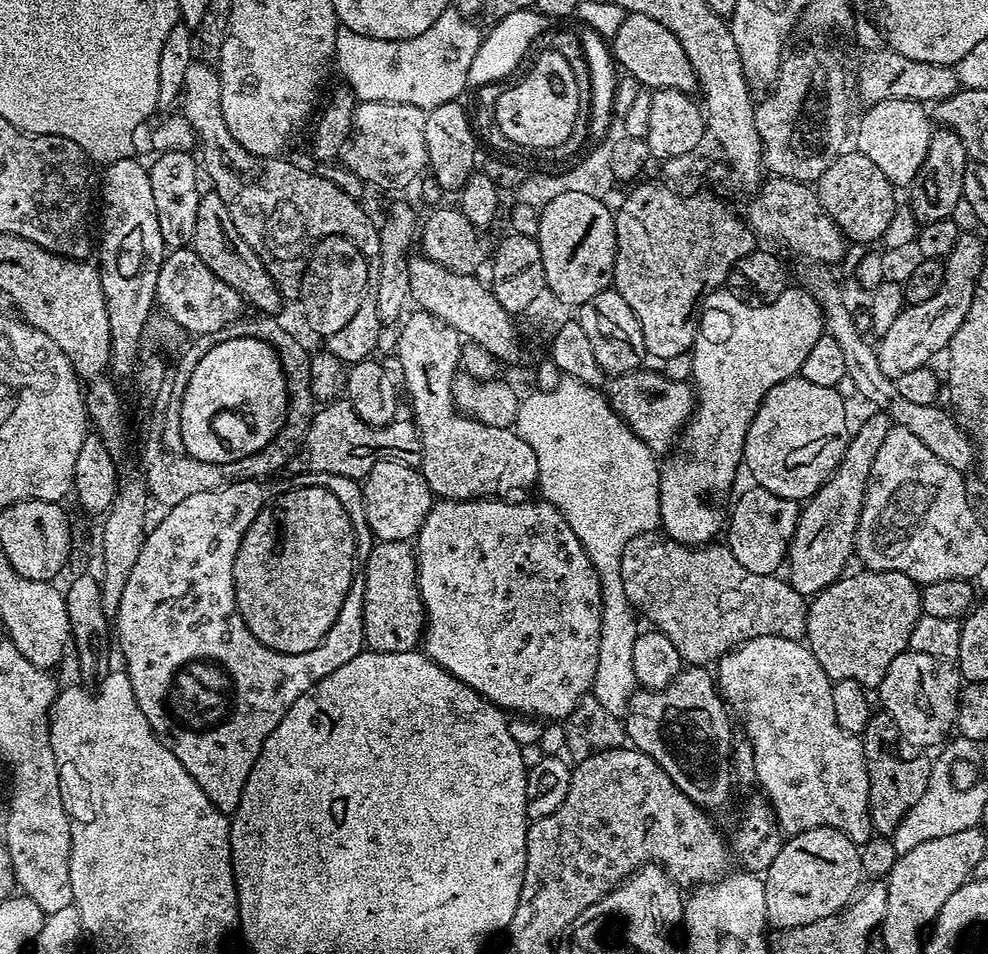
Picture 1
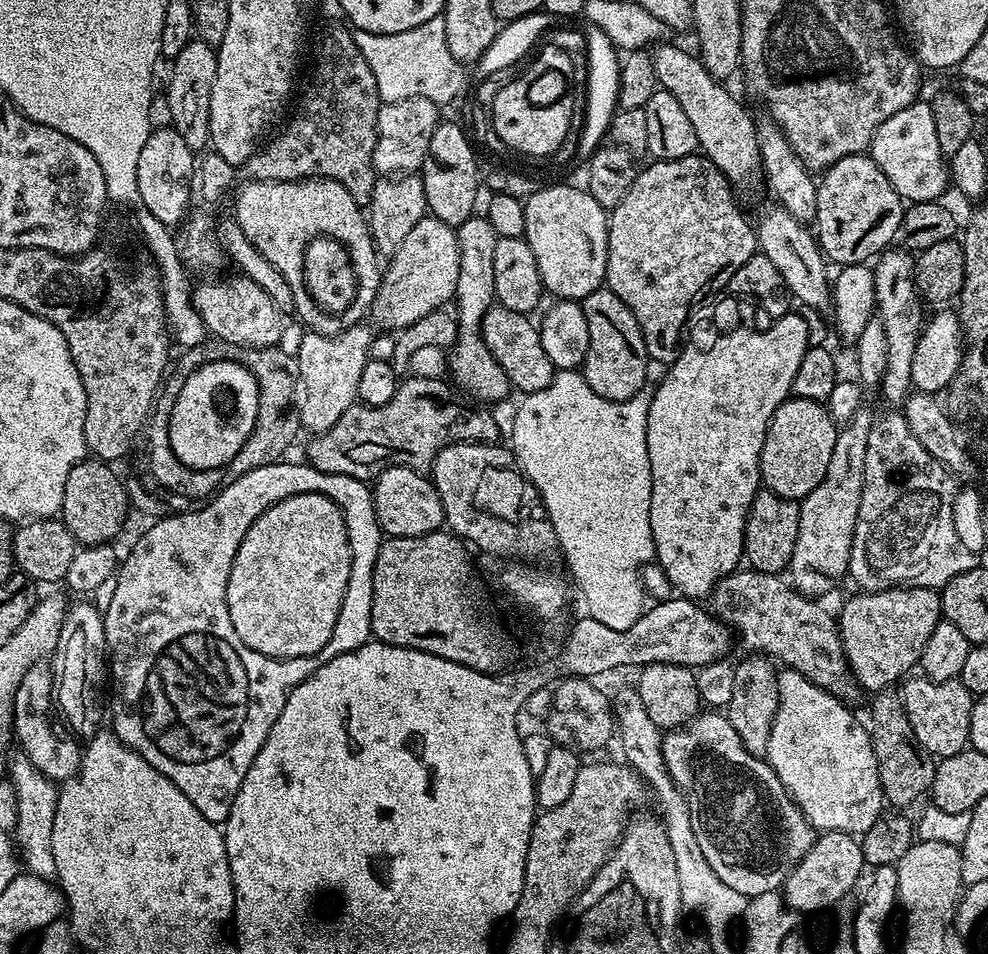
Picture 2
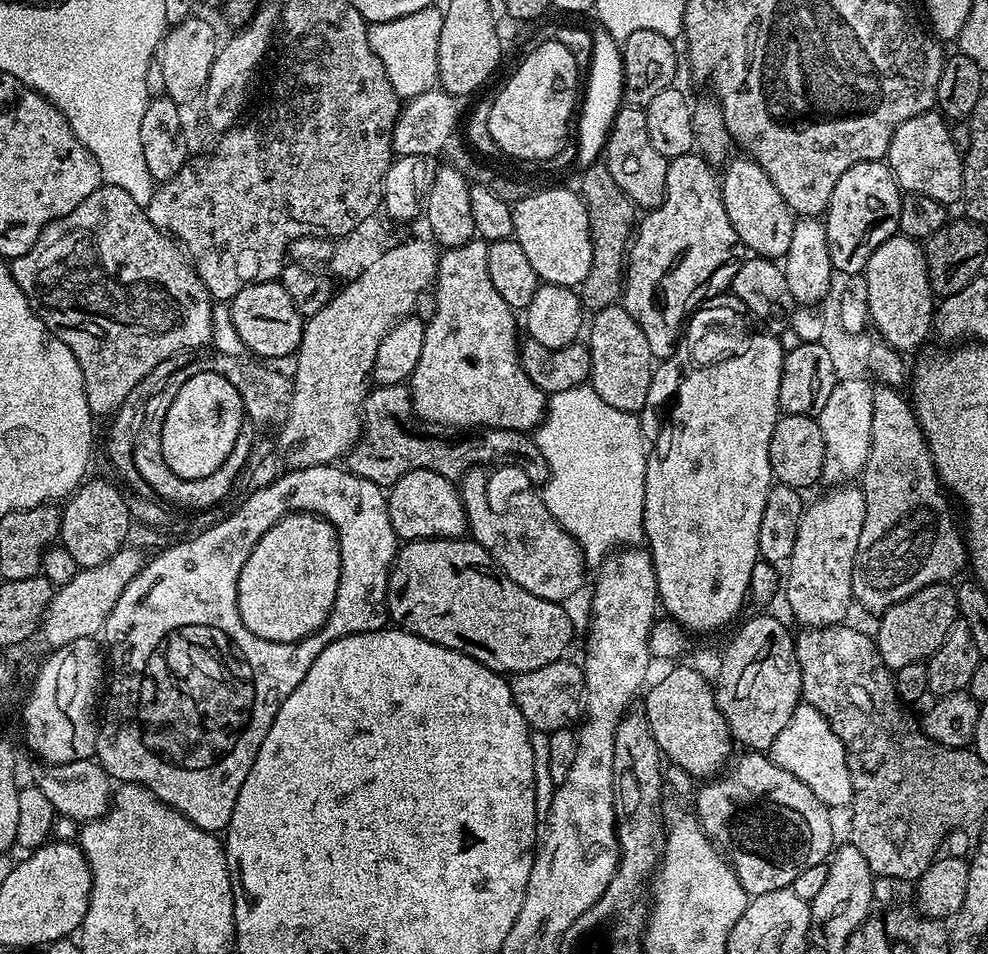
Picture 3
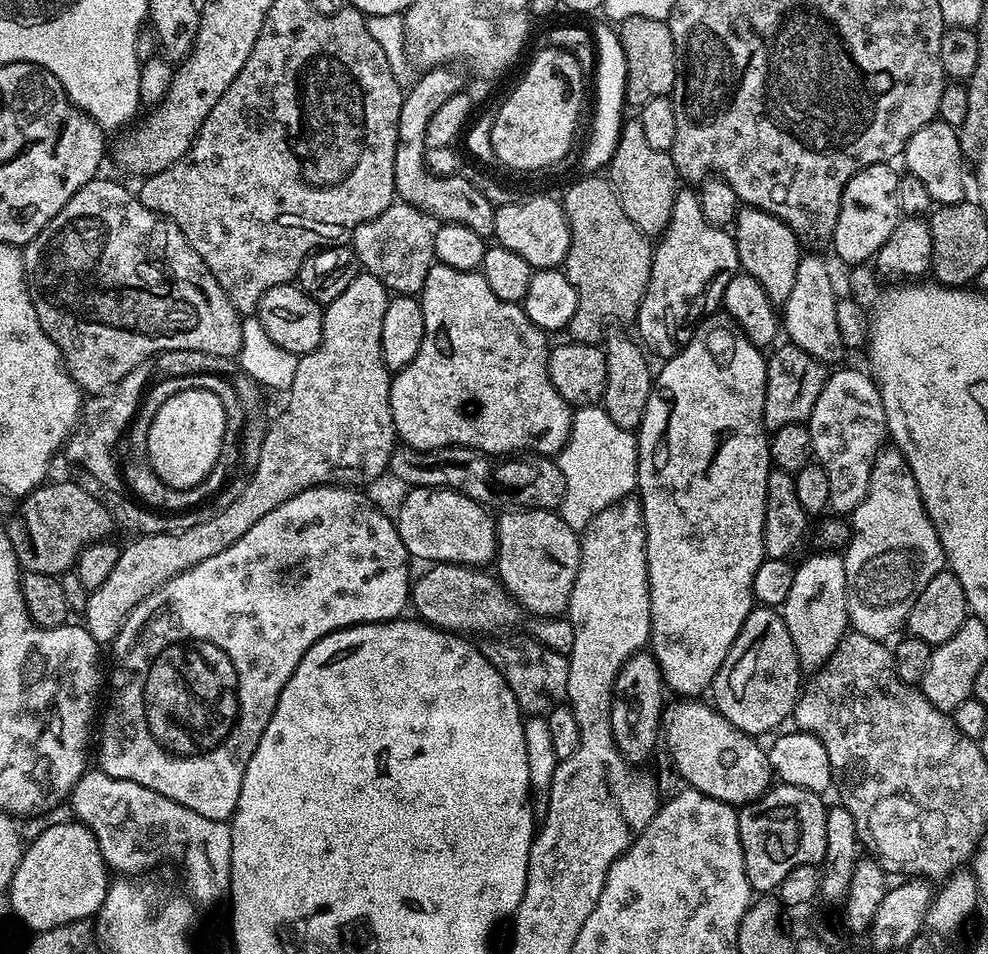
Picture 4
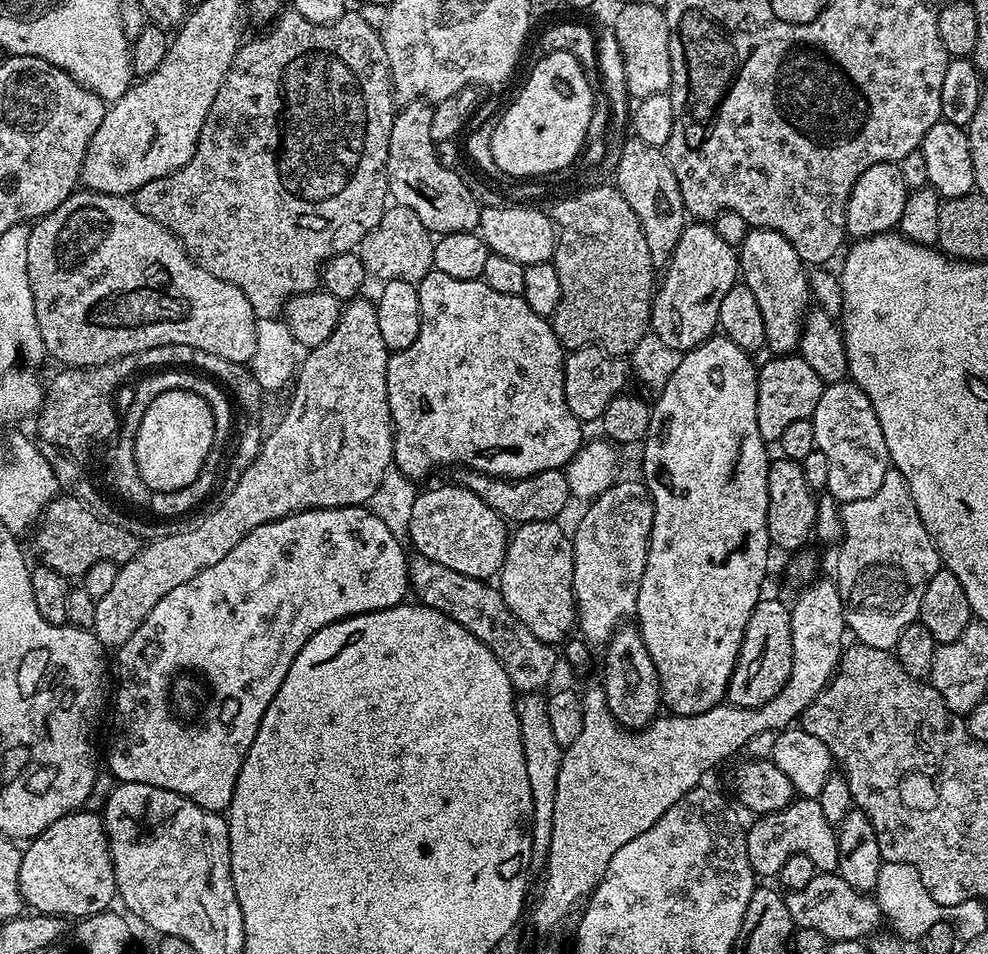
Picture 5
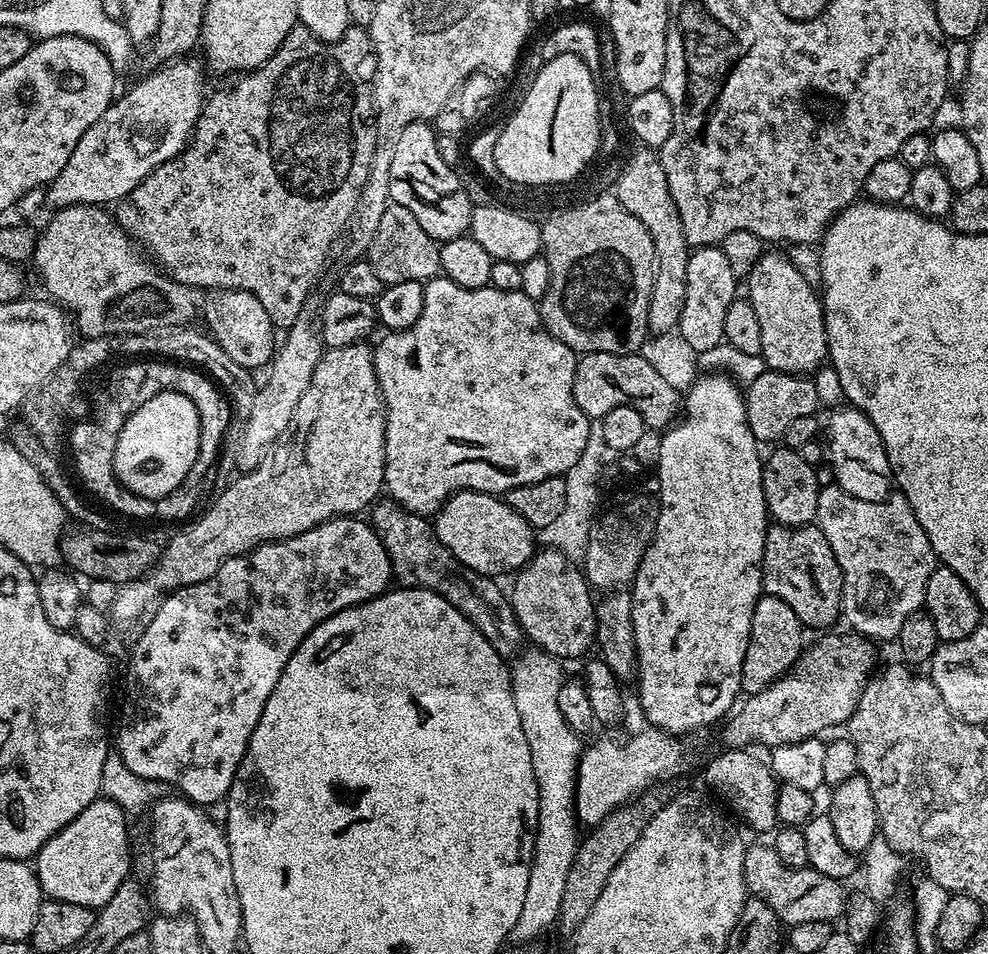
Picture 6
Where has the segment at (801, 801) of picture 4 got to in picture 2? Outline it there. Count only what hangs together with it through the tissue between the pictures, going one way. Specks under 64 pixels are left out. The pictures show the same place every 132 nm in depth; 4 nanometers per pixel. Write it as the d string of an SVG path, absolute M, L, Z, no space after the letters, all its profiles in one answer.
M697 711L695 714L689 716L687 722L673 727L669 732L672 733L669 736L667 733L660 741L662 754L664 755L664 765L672 781L681 790L686 790L688 805L690 806L690 826L694 826L694 834L698 838L698 846L702 846L702 854L706 858L706 862L710 862L710 870L714 870L714 874L718 874L718 878L722 878L722 882L726 882L726 886L730 886L730 890L738 890L738 894L749 898L758 894L766 894L767 892L783 889L784 879L792 873L792 867L810 850L810 846L816 841L818 832L807 818L804 817L800 807L793 802L792 795L786 790L786 786L782 786L778 774L768 765L767 759L750 754L746 750L742 738L738 738L738 730L734 730L734 726L728 721L728 717L723 711Z

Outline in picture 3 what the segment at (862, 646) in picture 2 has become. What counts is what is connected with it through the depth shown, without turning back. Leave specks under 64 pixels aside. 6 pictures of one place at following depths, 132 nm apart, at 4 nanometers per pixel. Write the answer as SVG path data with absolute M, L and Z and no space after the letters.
M951 583L931 584L879 613L880 625L874 631L876 649L882 662L890 670L927 661L942 646L950 626L960 615L956 589Z

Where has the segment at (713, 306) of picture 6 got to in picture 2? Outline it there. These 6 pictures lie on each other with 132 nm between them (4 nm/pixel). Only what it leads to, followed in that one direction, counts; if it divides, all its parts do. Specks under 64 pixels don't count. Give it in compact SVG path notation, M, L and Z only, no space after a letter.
M693 154L686 158L674 158L673 160L652 160L649 168L644 168L635 173L632 177L632 184L628 187L626 198L622 198L622 202L618 202L616 208L611 209L608 217L608 265L606 266L606 286L614 294L618 294L618 298L622 298L622 302L626 302L626 306L630 306L630 310L634 314L634 318L638 322L638 326L642 330L642 338L646 342L646 350L648 351L649 361L656 360L663 366L670 366L680 357L682 347L682 337L685 335L686 327L684 323L688 320L688 311L692 308L692 303L713 284L716 288L722 290L728 288L728 280L738 270L738 266L742 266L742 262L746 262L750 257L757 255L758 245L756 242L756 230L746 217L740 213L736 206L734 189L729 184L726 177L720 173L718 166L714 166L714 162L710 162L707 156L703 154Z

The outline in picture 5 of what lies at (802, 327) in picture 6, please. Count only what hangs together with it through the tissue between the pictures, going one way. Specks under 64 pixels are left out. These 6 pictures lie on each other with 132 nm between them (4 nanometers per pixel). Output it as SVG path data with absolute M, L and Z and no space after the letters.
M752 228L738 247L738 272L762 309L767 351L772 354L795 353L800 346L800 329L810 308L808 272L804 261L798 258L798 250L774 230Z

